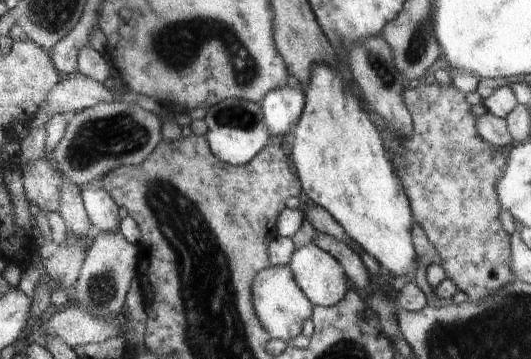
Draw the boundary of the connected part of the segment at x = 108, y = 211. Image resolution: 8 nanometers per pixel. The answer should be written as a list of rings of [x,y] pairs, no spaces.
[[[102,183],[83,185],[80,188],[85,210],[97,232],[118,232],[120,216],[113,195]]]

